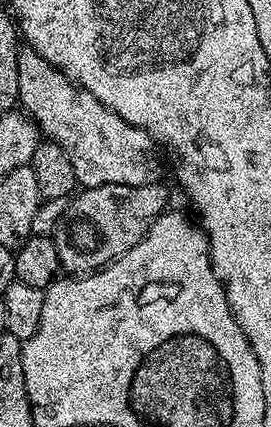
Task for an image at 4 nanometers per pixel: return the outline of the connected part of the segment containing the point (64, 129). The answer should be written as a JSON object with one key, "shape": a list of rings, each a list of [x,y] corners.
{"shape":[[[28,46],[18,51],[19,58],[19,94],[17,99],[26,116],[37,125],[38,133],[48,143],[58,144],[71,158],[71,166],[75,166],[78,185],[82,189],[95,186],[118,184],[119,186],[147,186],[158,183],[161,172],[161,160],[157,157],[159,145],[153,137],[139,126],[131,126],[115,110],[103,106],[95,94],[76,84],[67,74],[60,72],[47,58],[43,58],[35,49]]]}

